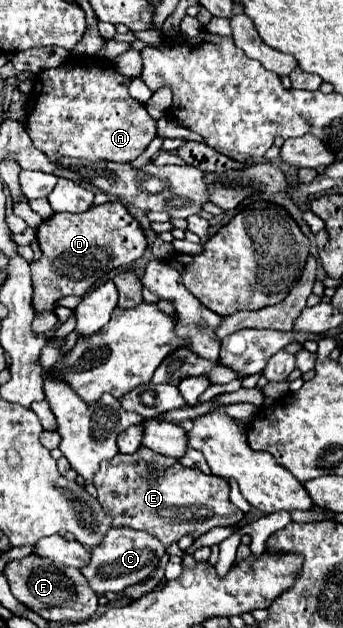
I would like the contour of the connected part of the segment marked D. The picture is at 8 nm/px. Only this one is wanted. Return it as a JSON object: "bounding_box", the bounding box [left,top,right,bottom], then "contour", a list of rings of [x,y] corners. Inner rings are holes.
{"bounding_box":[31,201,147,311],"contour":[[[109,201],[105,205],[91,207],[83,213],[55,213],[53,217],[45,219],[37,227],[37,243],[41,247],[41,257],[31,263],[31,281],[33,281],[33,309],[53,311],[57,301],[67,295],[85,295],[97,281],[101,281],[109,271],[117,267],[127,267],[135,259],[145,253],[147,239],[137,225],[137,221],[129,215],[121,201]]]}

